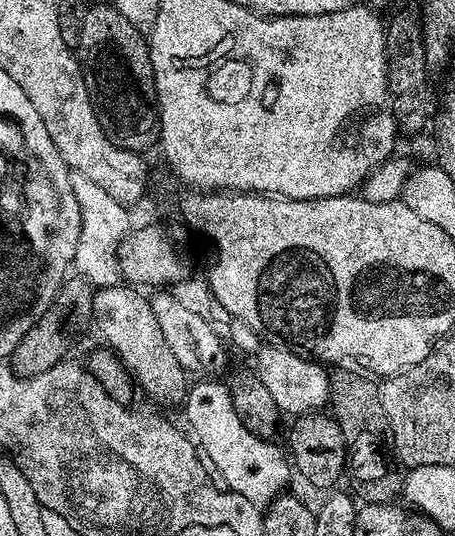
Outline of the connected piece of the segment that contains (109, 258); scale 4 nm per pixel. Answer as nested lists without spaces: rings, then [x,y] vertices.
[[[79,173],[70,174],[72,191],[76,195],[76,203],[80,205],[80,239],[76,243],[76,255],[74,256],[73,272],[77,276],[85,277],[91,286],[116,285],[120,281],[118,268],[118,247],[125,239],[126,234],[131,232],[131,210],[125,205],[116,203],[104,187],[92,183],[85,175]]]

